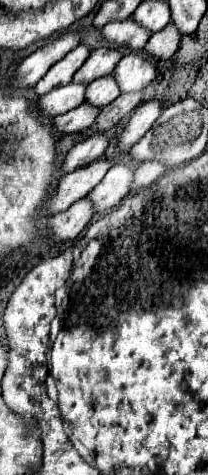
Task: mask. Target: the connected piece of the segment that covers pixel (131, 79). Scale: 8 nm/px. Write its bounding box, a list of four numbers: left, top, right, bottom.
[114,50,156,92]

